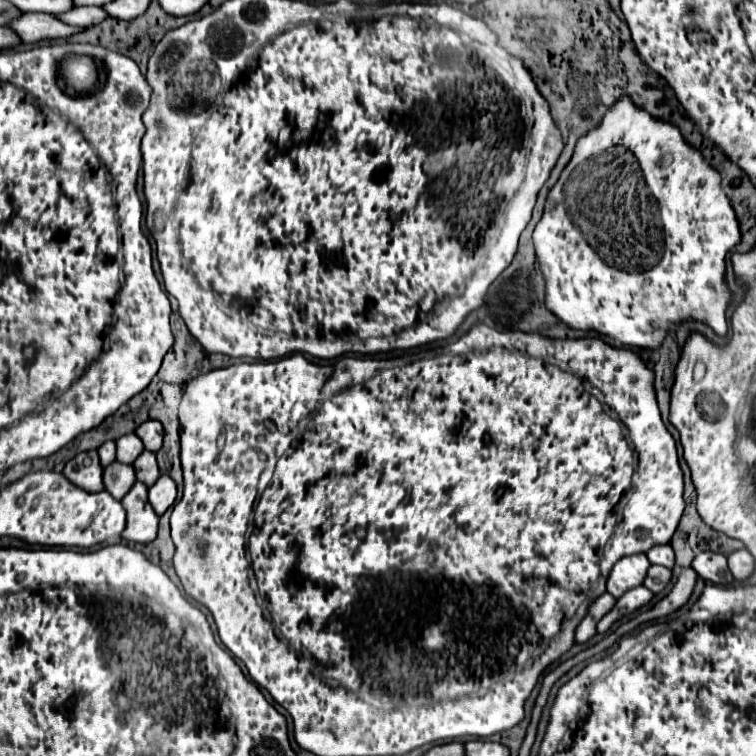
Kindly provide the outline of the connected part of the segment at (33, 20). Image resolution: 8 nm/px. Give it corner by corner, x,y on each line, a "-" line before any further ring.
23,14
21,18
11,22
11,28
27,44
41,42
41,40
69,38
77,32
83,32
83,28
79,26
75,28
75,26
67,26
65,22
59,22
55,14

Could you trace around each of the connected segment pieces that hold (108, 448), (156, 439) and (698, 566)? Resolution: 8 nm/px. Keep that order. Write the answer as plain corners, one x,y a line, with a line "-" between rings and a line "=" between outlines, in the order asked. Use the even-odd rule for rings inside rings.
105,442
97,452
101,458
101,466
109,466
111,462
115,462
115,442
=
147,420
143,422
135,434
143,440
145,444
145,450
149,452
157,452
161,448
161,442
163,442
163,426
159,420
=
703,552
693,560
693,570
711,584
731,584
733,576
727,568
727,558
723,554

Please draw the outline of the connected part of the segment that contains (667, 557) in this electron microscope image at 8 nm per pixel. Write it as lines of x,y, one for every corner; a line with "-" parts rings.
669,544
651,548
647,552
647,558
649,558
651,564
661,564
665,568
673,568
673,564
675,564
675,554
673,554
673,548

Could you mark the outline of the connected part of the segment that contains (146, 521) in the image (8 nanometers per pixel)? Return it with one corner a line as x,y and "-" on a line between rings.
135,482
135,486
127,492
121,504
127,512
127,526
121,538
139,544
153,542
157,536
159,516
155,514
155,510
147,500
147,486
143,482

